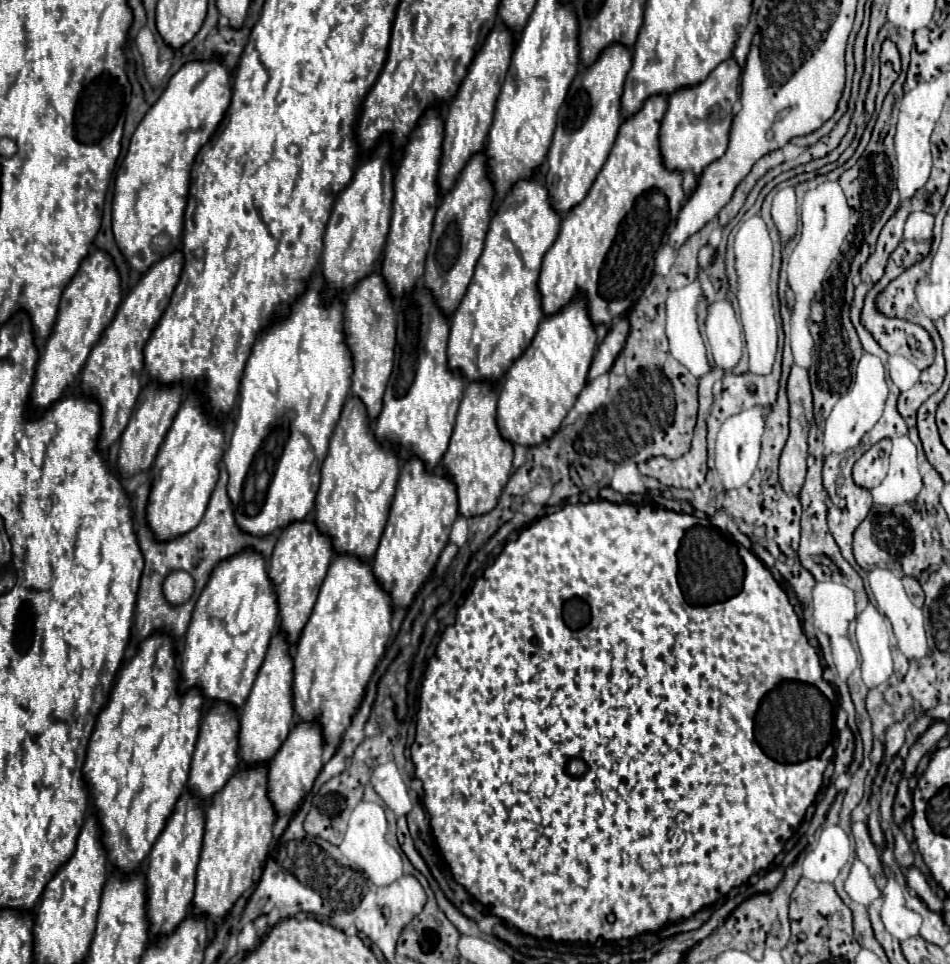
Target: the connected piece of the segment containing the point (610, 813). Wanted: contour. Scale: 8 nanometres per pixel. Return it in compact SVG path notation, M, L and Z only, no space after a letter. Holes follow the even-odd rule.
M605 499L589 501L589 503L579 501L575 505L565 505L559 511L545 515L539 521L521 529L517 539L509 541L503 547L501 555L495 559L495 563L485 569L481 579L475 581L465 603L457 609L455 623L449 625L441 633L441 639L435 647L435 657L429 659L429 663L427 663L425 677L421 683L421 693L419 693L417 733L415 733L415 741L411 743L411 761L415 763L415 775L423 781L425 809L431 817L429 823L433 821L431 833L435 837L435 843L437 843L441 855L445 857L455 881L459 885L463 885L465 891L471 893L481 905L485 905L491 915L499 917L507 925L513 925L527 935L551 937L555 941L591 941L593 943L597 939L603 939L603 941L631 939L631 937L637 937L647 931L657 931L663 925L669 925L673 921L693 917L693 913L701 911L705 905L715 903L719 897L729 893L733 887L745 883L753 873L769 867L773 863L773 859L783 851L783 843L795 833L807 807L815 801L815 797L823 785L823 773L827 767L827 761L823 759L823 751L833 741L833 703L831 703L831 699L835 695L833 695L831 685L823 679L819 655L809 645L807 637L803 635L799 617L795 615L787 593L773 579L770 569L751 550L742 546L738 546L738 550L739 553L737 553L737 545L731 539L727 539L725 533L721 533L717 527L709 525L708 519L701 520L695 515L669 511L665 507L653 509L653 505L631 505L631 503L617 505L617 503L611 503ZM701 524L709 526L705 527L705 543L683 541L683 535L687 529ZM569 759L583 759L587 765L587 771L579 777L571 777L565 769Z

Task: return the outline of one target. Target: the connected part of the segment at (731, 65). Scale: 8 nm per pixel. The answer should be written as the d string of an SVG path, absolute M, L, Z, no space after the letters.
M733 57L721 61L705 81L693 87L681 87L677 93L669 95L669 107L661 123L661 153L663 161L669 169L677 171L695 171L699 173L715 159L719 159L727 151L729 141L729 127L739 111L739 77L741 67Z

